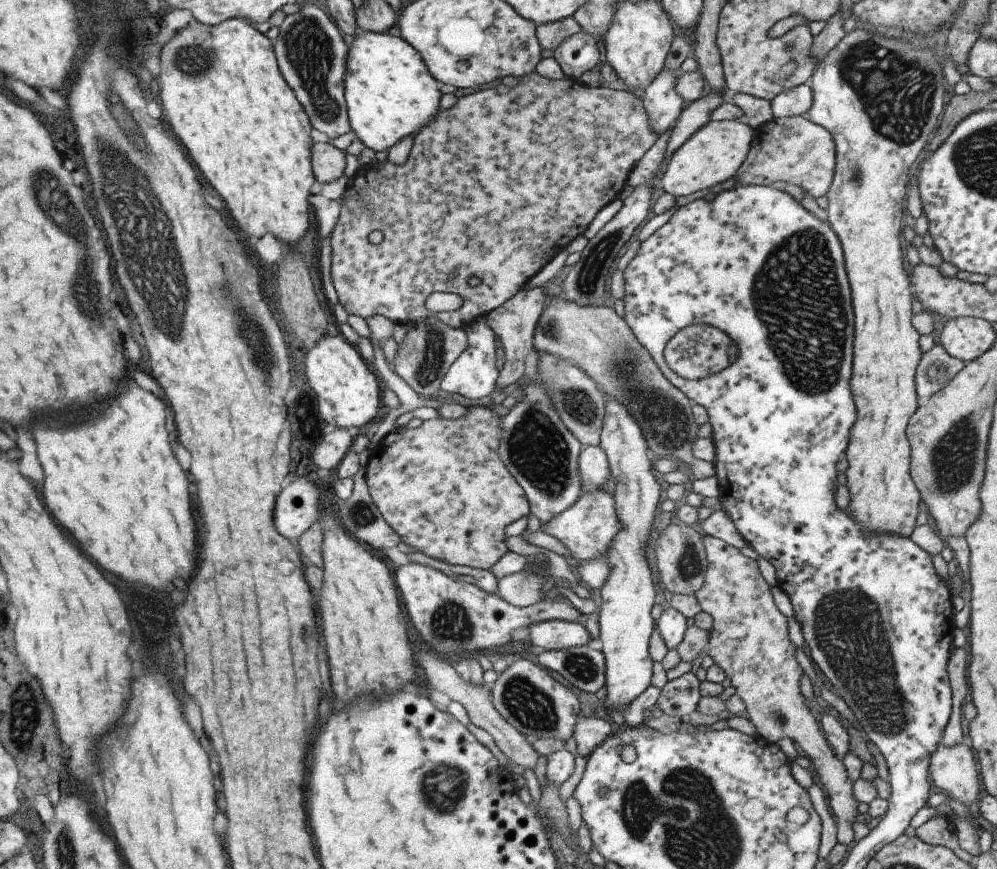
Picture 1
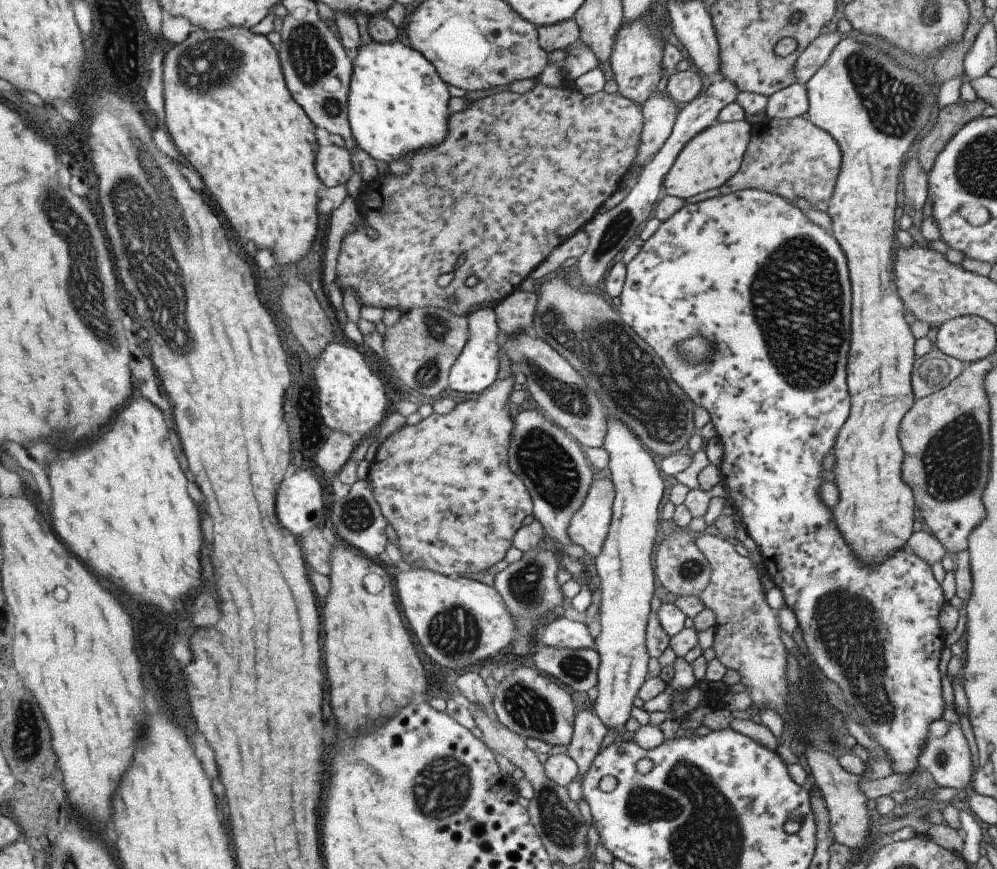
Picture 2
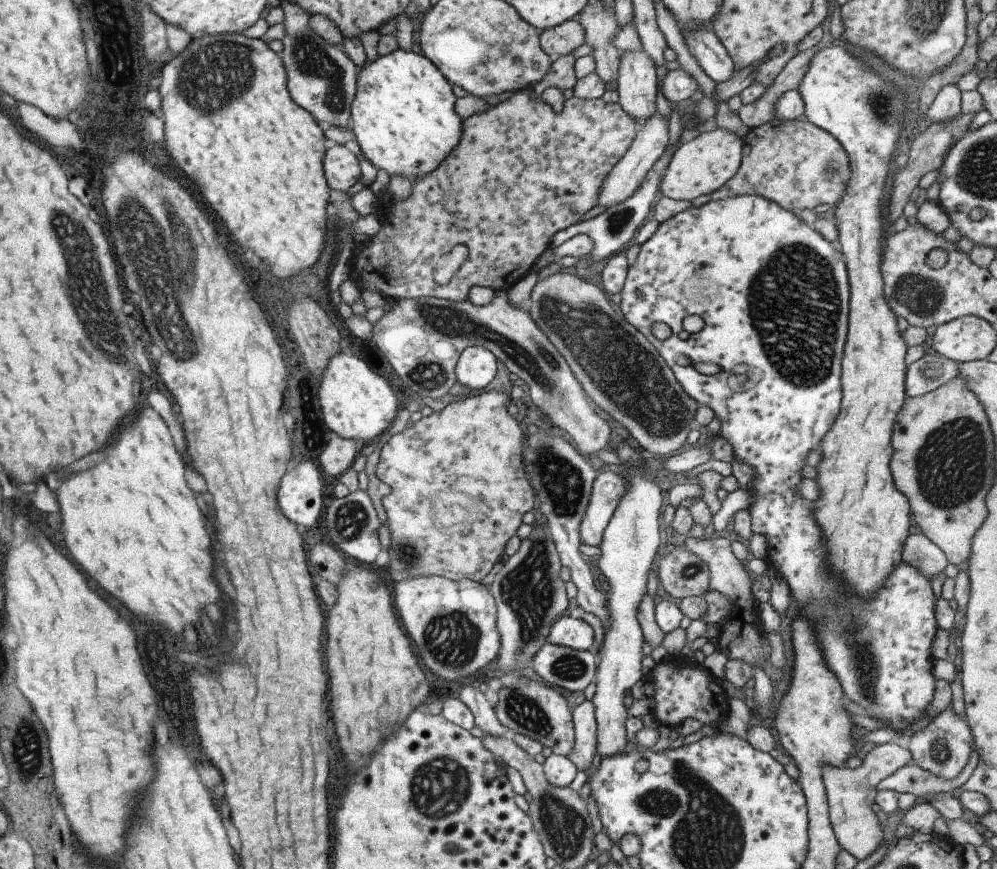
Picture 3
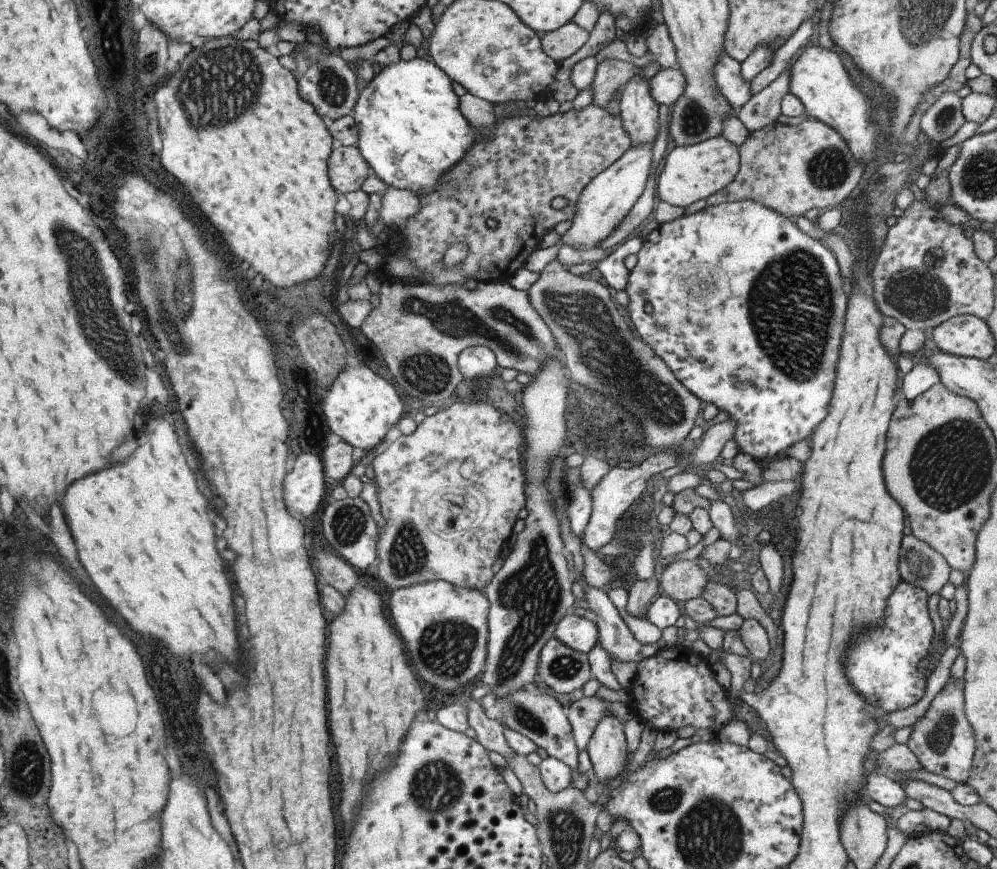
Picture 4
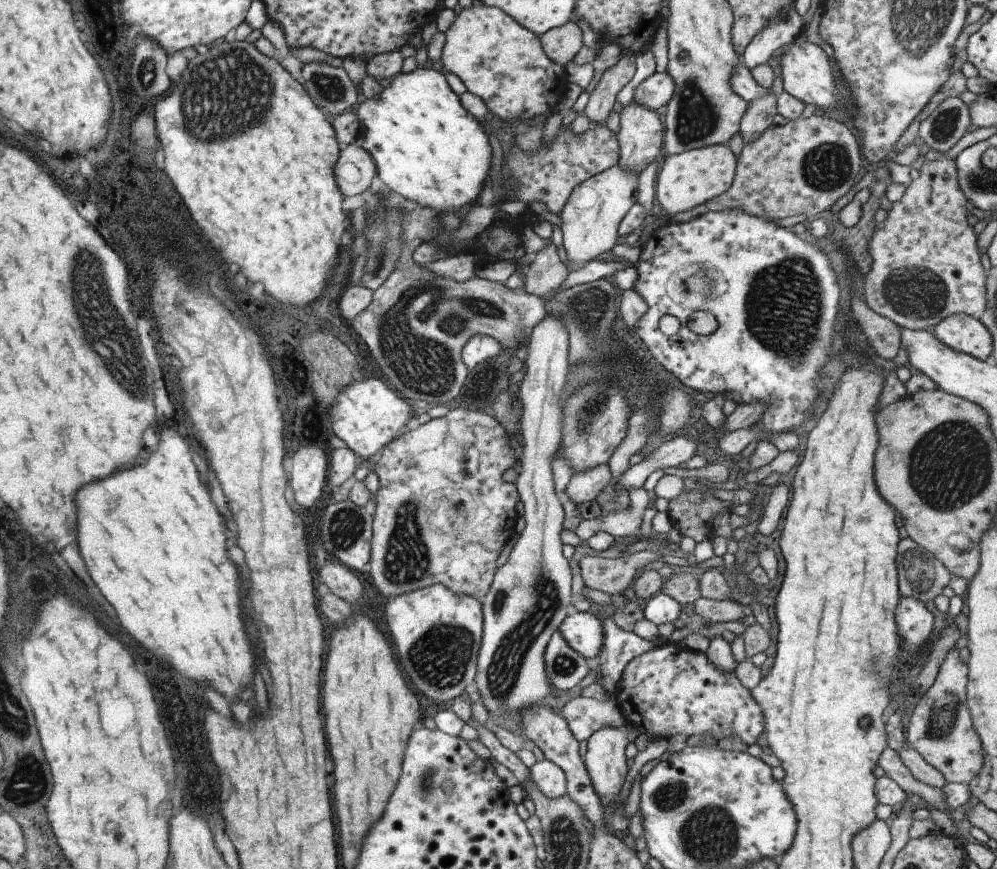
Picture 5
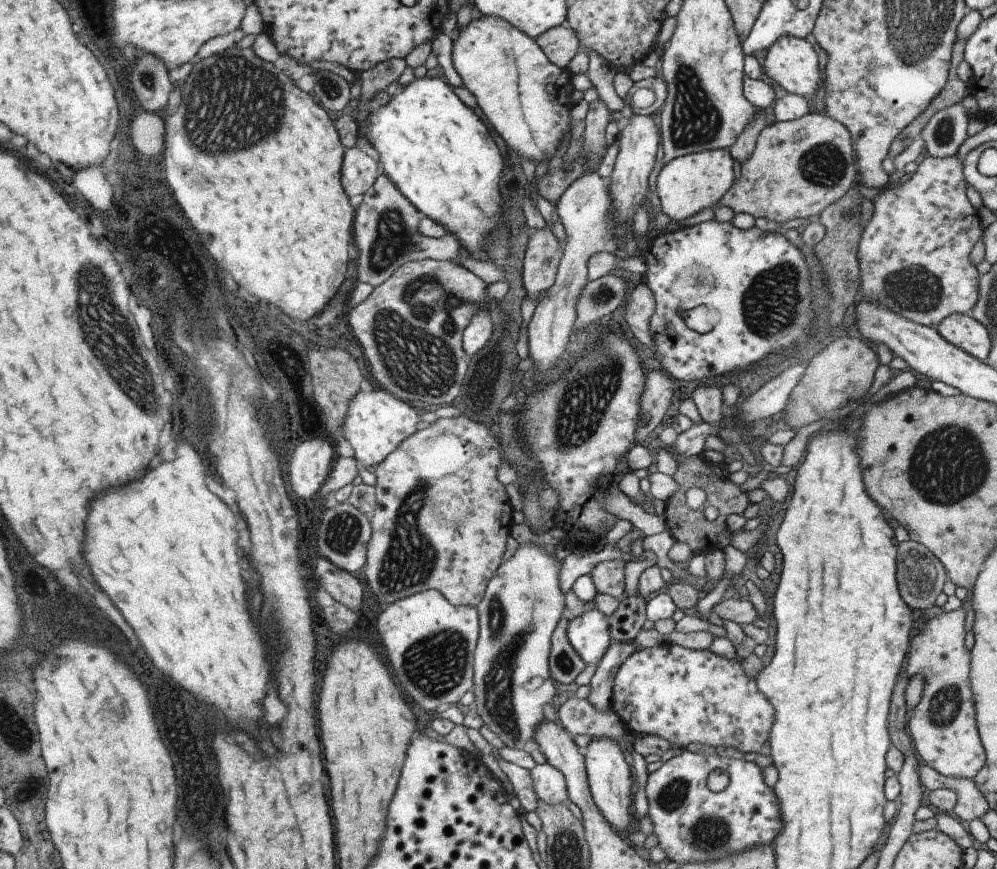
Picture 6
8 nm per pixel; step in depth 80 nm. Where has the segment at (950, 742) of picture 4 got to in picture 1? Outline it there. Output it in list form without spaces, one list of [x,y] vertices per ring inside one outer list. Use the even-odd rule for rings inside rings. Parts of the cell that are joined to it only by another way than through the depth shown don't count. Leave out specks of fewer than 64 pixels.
[[[965,742],[935,748],[929,760],[931,780],[941,788],[947,797],[958,800],[968,812],[968,817],[975,820],[975,804],[979,800],[979,774],[976,762],[973,762],[971,750]]]

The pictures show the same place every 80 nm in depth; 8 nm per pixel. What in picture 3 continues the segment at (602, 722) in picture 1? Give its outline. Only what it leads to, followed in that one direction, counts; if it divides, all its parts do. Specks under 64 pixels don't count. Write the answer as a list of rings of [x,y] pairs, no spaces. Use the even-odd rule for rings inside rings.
[[[592,700],[581,702],[571,712],[574,733],[573,748],[567,754],[576,770],[589,774],[591,761],[597,746],[597,724],[595,723]]]

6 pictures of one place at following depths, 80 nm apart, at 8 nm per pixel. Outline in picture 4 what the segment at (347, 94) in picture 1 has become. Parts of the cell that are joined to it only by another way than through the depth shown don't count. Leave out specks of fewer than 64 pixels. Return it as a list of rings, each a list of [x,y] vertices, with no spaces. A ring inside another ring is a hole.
[[[415,57],[411,61],[406,62],[399,60],[396,63],[382,68],[379,74],[374,75],[369,81],[369,84],[364,86],[363,90],[361,90],[361,94],[356,98],[350,115],[354,118],[358,130],[359,137],[357,149],[361,153],[361,156],[367,161],[372,174],[377,176],[385,186],[412,192],[415,196],[428,195],[438,188],[442,180],[442,175],[449,173],[476,143],[476,132],[469,126],[465,117],[458,109],[458,97],[453,93],[450,81],[450,78],[441,69],[431,64],[431,62]]]

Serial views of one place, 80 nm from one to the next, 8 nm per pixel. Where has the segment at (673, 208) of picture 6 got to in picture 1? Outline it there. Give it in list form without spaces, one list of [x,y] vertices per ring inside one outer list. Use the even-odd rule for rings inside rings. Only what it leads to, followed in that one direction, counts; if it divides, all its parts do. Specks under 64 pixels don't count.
[[[715,120],[705,122],[687,136],[687,140],[669,156],[667,166],[661,174],[659,182],[665,193],[677,198],[687,196],[700,190],[708,190],[711,186],[721,184],[732,178],[739,166],[745,161],[750,150],[752,129],[741,122],[733,120]]]

